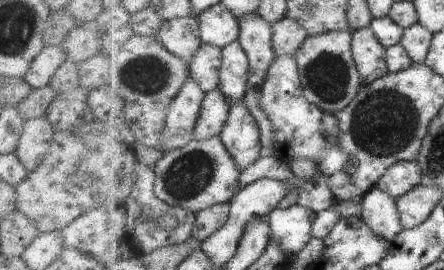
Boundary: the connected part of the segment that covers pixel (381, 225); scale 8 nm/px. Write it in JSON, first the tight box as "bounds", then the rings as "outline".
{"bounds":[362,185,405,241],"outline":[[[378,185],[363,198],[364,214],[362,218],[378,235],[395,241],[405,230],[398,200]]]}

